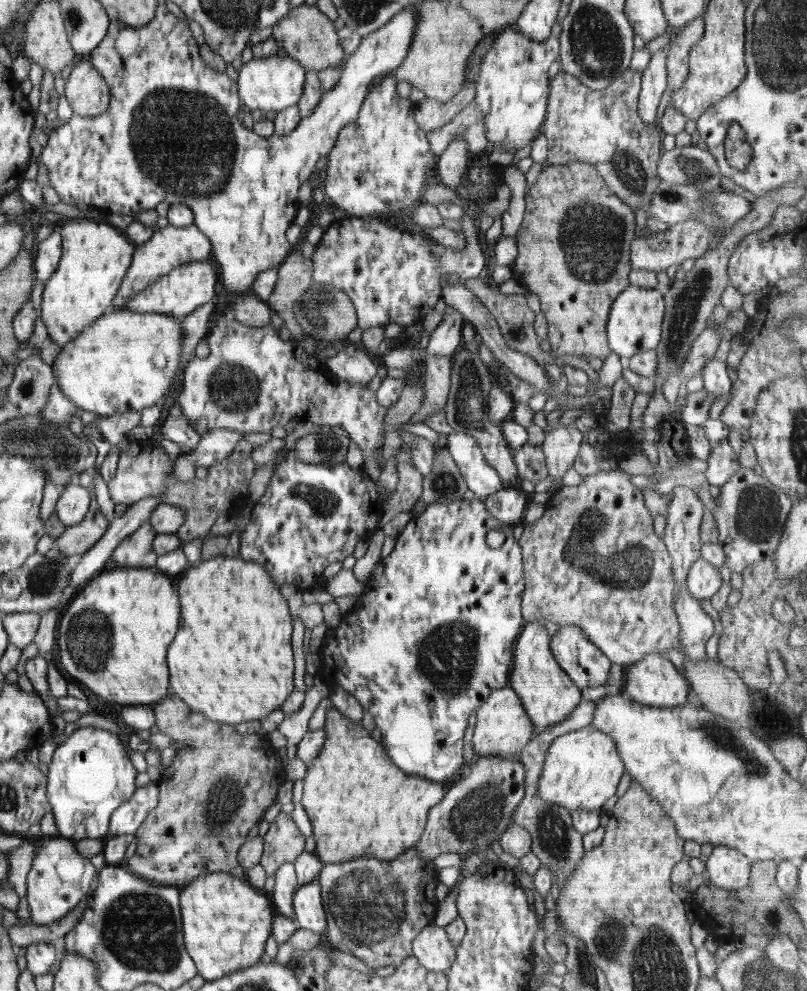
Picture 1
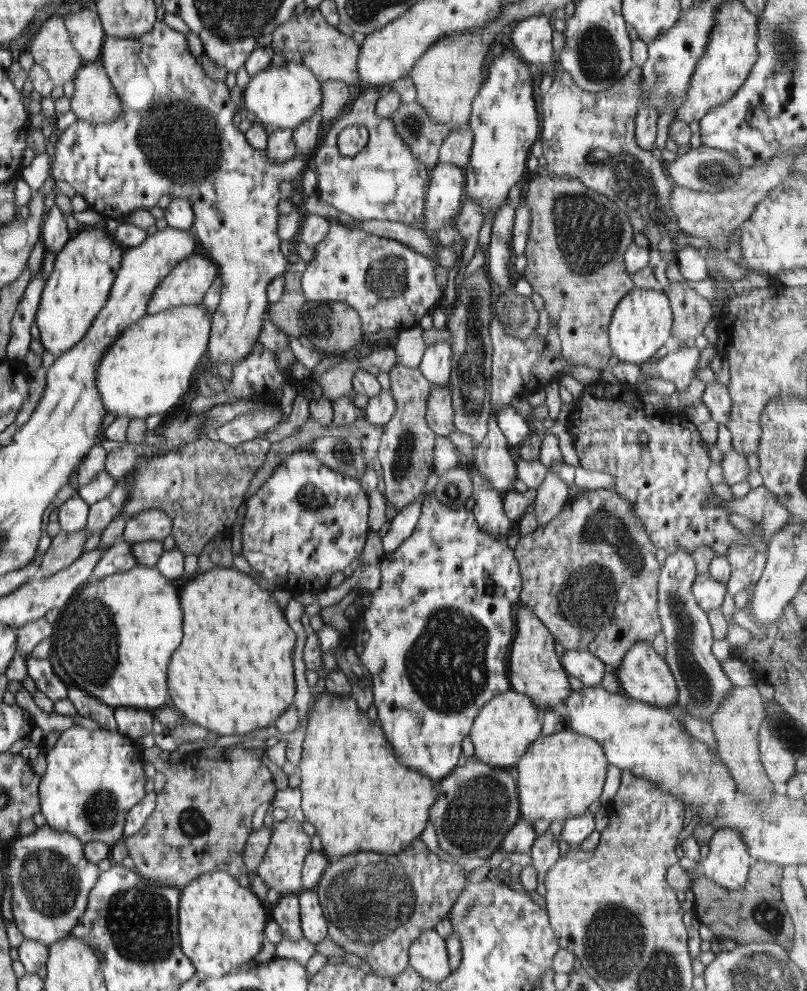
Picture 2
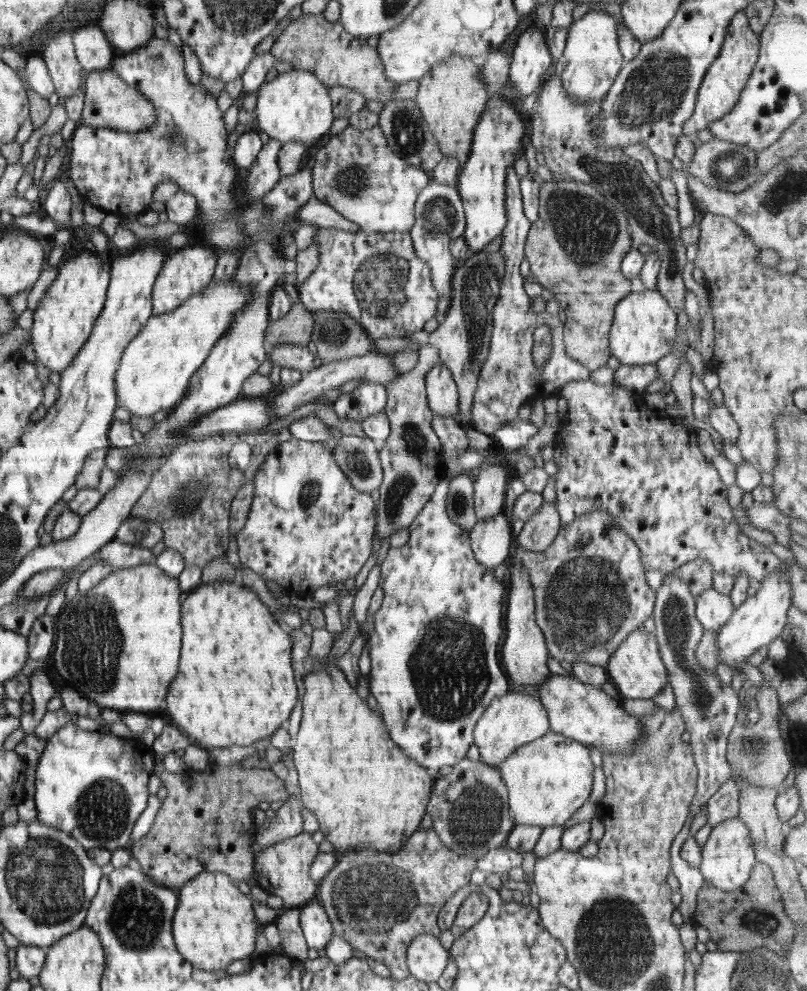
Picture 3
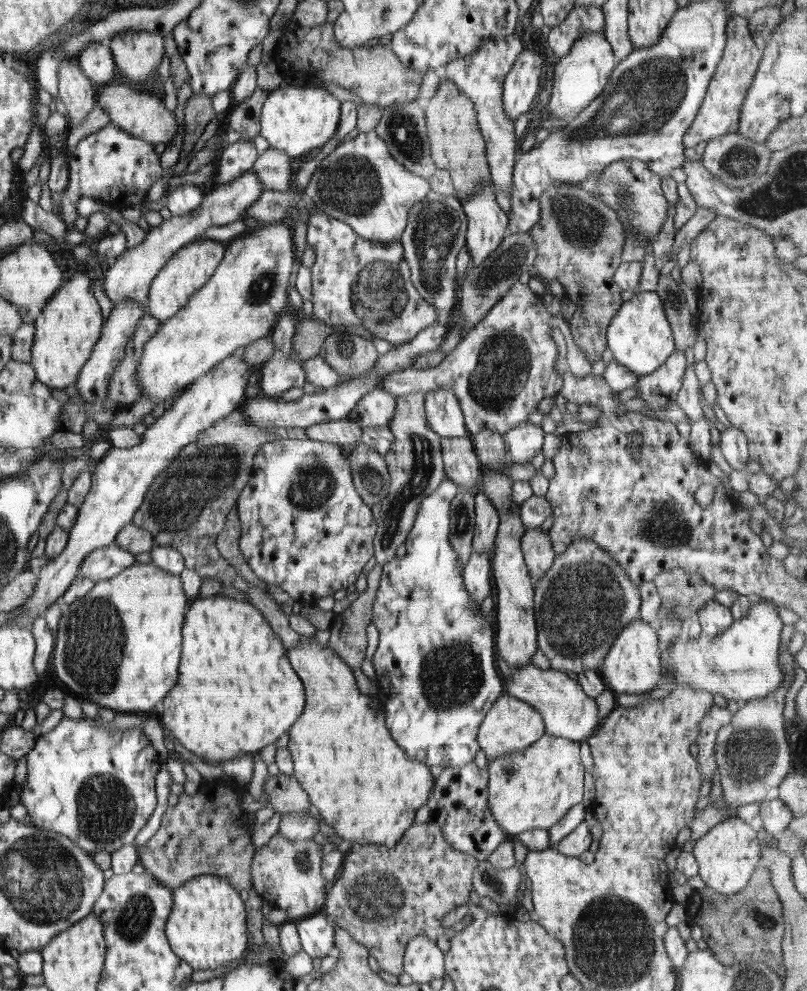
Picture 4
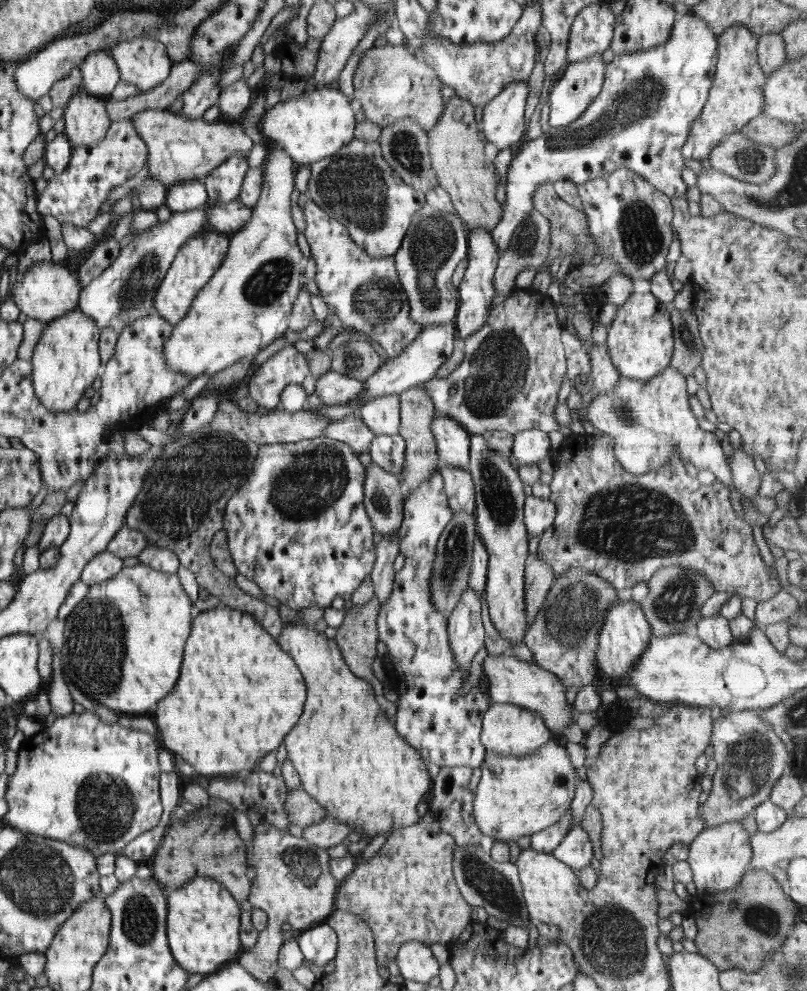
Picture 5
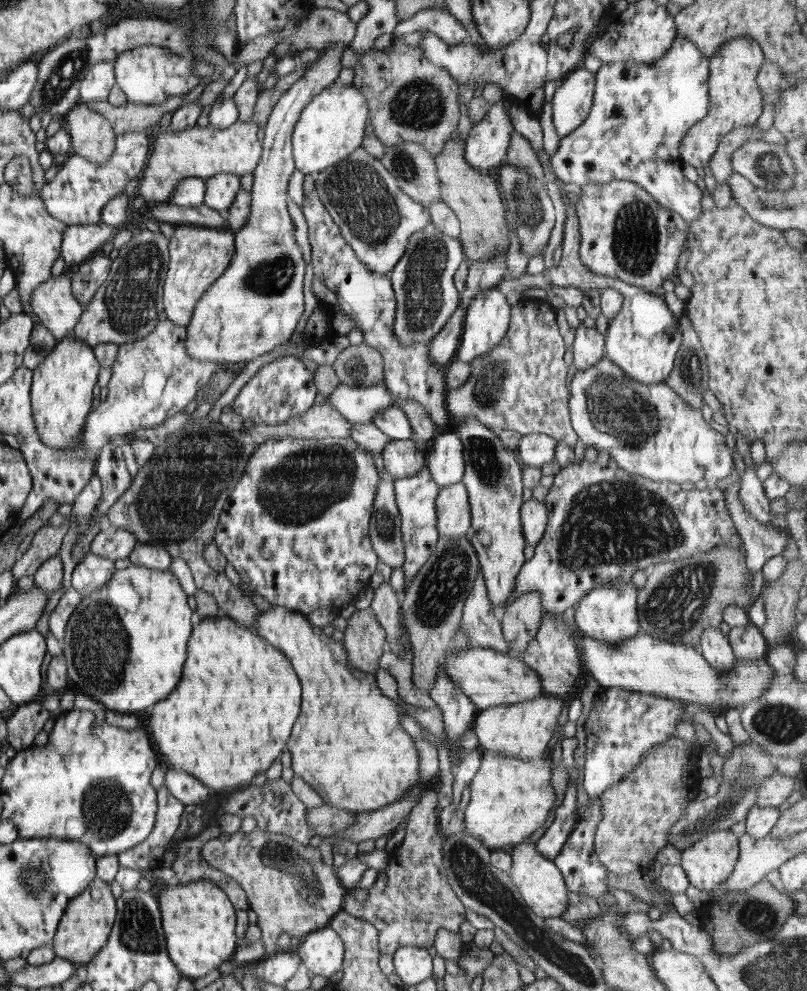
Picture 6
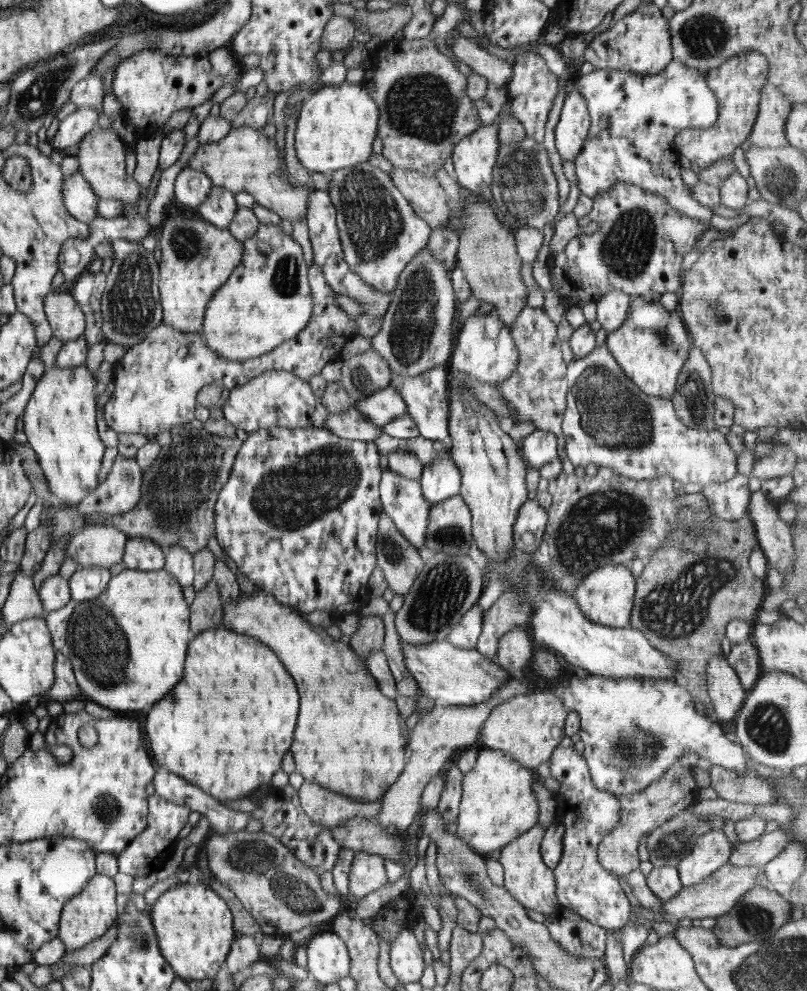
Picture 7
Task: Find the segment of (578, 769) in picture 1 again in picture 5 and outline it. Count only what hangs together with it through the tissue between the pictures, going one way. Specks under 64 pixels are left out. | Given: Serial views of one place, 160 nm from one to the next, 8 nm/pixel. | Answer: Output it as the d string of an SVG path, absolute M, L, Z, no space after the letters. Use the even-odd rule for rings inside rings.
M550 739L538 750L522 757L487 752L482 764L482 779L473 800L473 815L487 843L504 841L512 843L523 836L532 836L558 822L570 808L579 778L565 746Z

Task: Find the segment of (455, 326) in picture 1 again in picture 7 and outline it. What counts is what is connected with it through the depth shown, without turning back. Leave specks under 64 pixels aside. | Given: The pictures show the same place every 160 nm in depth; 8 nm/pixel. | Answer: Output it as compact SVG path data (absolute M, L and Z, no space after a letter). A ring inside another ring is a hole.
M451 454L435 458L423 467L421 489L430 505L460 494L461 476Z

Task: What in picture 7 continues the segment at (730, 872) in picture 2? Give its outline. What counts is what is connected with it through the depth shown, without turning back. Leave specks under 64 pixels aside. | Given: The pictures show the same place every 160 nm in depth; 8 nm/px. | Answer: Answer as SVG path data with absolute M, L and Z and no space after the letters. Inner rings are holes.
M710 830L700 834L693 847L677 866L681 883L689 887L706 881L720 867L727 864L732 843L722 830Z

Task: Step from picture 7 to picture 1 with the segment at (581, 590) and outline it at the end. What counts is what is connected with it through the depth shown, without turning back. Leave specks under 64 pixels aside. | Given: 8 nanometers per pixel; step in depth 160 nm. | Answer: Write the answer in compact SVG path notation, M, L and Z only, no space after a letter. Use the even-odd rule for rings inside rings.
M646 654L642 660L626 666L622 694L636 703L656 708L676 708L688 703L688 684L678 669L658 654Z

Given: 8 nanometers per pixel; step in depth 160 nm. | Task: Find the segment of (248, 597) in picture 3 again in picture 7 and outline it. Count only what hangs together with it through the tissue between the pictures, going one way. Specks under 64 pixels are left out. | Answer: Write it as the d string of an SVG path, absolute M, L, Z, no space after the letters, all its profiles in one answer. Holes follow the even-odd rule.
M221 625L198 634L196 640L190 642L184 680L186 682L178 682L168 696L148 710L150 716L146 714L144 730L156 762L163 770L195 784L223 804L227 800L255 796L258 786L270 783L281 770L282 758L290 750L298 718L294 679L266 644Z

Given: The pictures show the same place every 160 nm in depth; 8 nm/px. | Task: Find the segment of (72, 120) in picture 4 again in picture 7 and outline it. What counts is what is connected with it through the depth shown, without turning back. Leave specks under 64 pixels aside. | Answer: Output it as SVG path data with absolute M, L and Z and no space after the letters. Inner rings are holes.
M95 126L87 132L79 142L79 153L76 156L82 177L96 191L99 200L121 200L124 203L134 203L143 196L138 182L128 176L125 170L124 141L111 129Z

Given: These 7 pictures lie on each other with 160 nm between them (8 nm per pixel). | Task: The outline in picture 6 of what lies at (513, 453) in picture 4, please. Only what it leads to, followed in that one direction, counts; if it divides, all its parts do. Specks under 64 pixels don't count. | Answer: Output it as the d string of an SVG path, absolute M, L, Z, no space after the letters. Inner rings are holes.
M528 434L520 438L516 451L523 466L541 468L554 460L556 445L557 441L546 434Z

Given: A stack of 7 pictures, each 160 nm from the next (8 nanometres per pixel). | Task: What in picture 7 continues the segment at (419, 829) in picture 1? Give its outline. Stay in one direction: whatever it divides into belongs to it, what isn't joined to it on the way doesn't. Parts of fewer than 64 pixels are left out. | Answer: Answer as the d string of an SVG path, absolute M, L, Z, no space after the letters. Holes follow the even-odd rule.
M256 587L256 590L252 594L242 595L242 598L237 601L228 601L223 604L222 625L230 631L250 636L260 640L260 643L266 644L272 651L276 652L276 656L280 658L280 662L284 664L284 668L290 672L292 679L296 680L296 686L298 686L298 692L300 692L300 716L298 716L298 724L296 724L296 732L294 732L294 744L292 744L292 748L290 748L292 754L294 754L296 772L300 773L302 777L304 777L304 780L319 784L324 788L330 789L332 792L360 799L361 801L380 801L390 786L396 783L396 780L400 777L400 774L405 768L408 755L408 739L405 734L404 723L400 718L400 713L398 713L396 701L390 700L390 698L386 698L386 696L382 694L379 684L376 683L376 680L366 669L364 660L355 653L350 645L334 640L324 629L318 625L309 623L305 617L305 614L277 601L262 587Z

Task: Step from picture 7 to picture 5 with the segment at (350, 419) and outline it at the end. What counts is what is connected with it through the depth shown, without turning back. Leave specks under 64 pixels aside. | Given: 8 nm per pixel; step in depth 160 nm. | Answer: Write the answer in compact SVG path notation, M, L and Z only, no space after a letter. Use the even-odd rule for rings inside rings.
M232 398L224 399L220 402L216 414L206 427L194 430L194 432L182 436L180 440L163 446L161 455L154 459L154 464L148 469L146 479L144 479L132 506L126 513L125 524L131 529L140 531L147 538L149 546L174 551L181 565L194 572L198 584L210 595L217 596L220 605L227 605L250 614L261 624L266 633L277 641L284 627L274 602L269 599L252 597L252 595L242 591L232 577L228 577L228 582L216 582L218 568L216 568L209 553L209 546L213 536L223 528L226 503L244 484L259 447L265 444L294 443L323 437L329 423L324 415L319 415L307 404L296 412L279 409L258 415L257 413L251 414L242 411Z

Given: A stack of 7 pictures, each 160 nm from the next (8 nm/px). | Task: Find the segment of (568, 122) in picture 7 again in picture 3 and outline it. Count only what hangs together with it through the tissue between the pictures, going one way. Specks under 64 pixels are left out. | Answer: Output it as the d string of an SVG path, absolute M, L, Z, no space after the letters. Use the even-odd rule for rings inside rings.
M595 9L569 24L564 52L555 57L551 75L561 78L565 93L575 102L602 100L623 67L626 60L618 46L617 26L608 13Z

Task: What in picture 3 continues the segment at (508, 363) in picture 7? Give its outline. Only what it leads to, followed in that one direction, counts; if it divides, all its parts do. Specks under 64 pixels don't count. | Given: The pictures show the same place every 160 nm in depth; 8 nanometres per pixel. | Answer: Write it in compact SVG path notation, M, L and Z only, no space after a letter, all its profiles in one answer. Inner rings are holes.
M497 98L489 100L485 111L476 125L468 161L464 164L457 179L457 190L462 200L466 227L463 238L468 242L471 253L480 253L484 246L504 231L506 218L506 174L521 158L522 134L526 125L512 107L515 101Z

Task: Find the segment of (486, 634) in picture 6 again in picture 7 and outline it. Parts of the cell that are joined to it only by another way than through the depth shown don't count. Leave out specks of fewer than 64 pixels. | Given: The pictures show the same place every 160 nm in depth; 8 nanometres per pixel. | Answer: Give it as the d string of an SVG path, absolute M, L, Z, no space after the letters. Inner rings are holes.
M478 602L459 620L459 623L448 634L447 642L458 648L473 650L482 633L483 614Z

